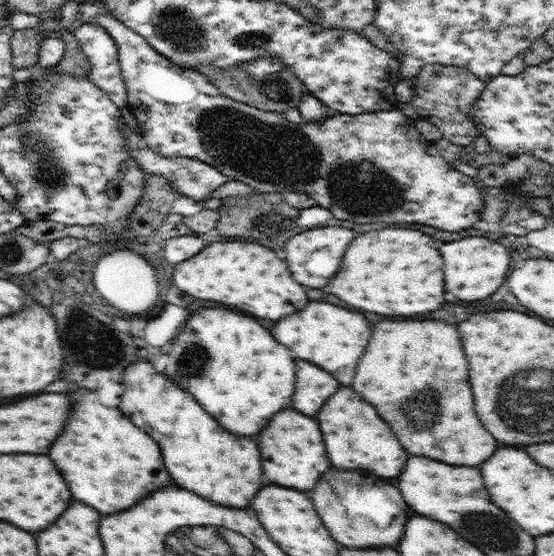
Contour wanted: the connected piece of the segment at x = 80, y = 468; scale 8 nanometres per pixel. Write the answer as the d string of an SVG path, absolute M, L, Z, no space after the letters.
M88 391L86 395L72 393L70 397L70 419L48 455L66 479L74 499L108 515L120 513L136 505L136 499L144 499L152 491L168 485L170 475L164 469L158 443L154 443L116 407L102 405L94 391Z

